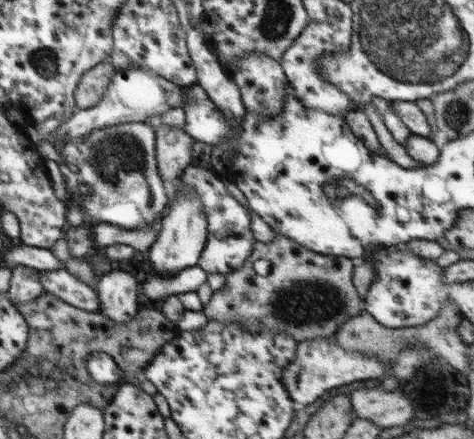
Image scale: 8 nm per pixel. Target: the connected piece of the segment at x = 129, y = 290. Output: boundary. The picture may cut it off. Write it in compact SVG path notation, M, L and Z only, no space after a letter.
M111 271L101 276L96 287L100 313L115 323L127 323L135 318L140 308L138 284L137 278L125 271Z

